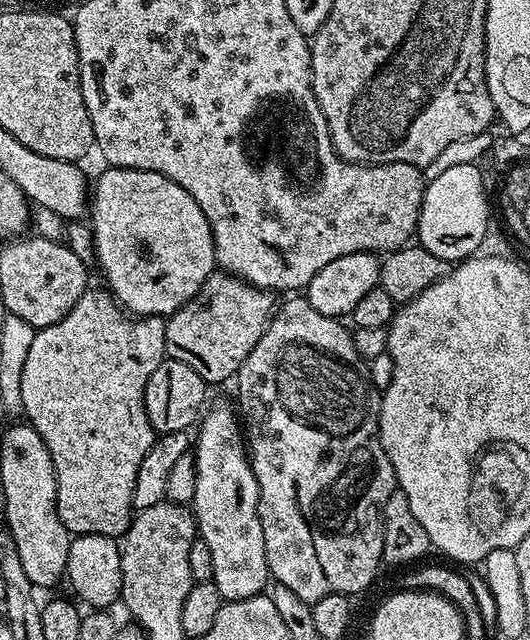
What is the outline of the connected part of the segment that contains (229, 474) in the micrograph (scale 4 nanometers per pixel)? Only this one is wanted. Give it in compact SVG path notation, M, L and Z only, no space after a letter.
M224 406L210 410L199 419L200 435L194 438L197 488L190 509L196 519L199 537L206 548L210 548L210 557L214 560L211 582L225 602L246 600L265 593L270 582L260 523L258 480L252 471L246 438L237 415L233 411L232 415Z

